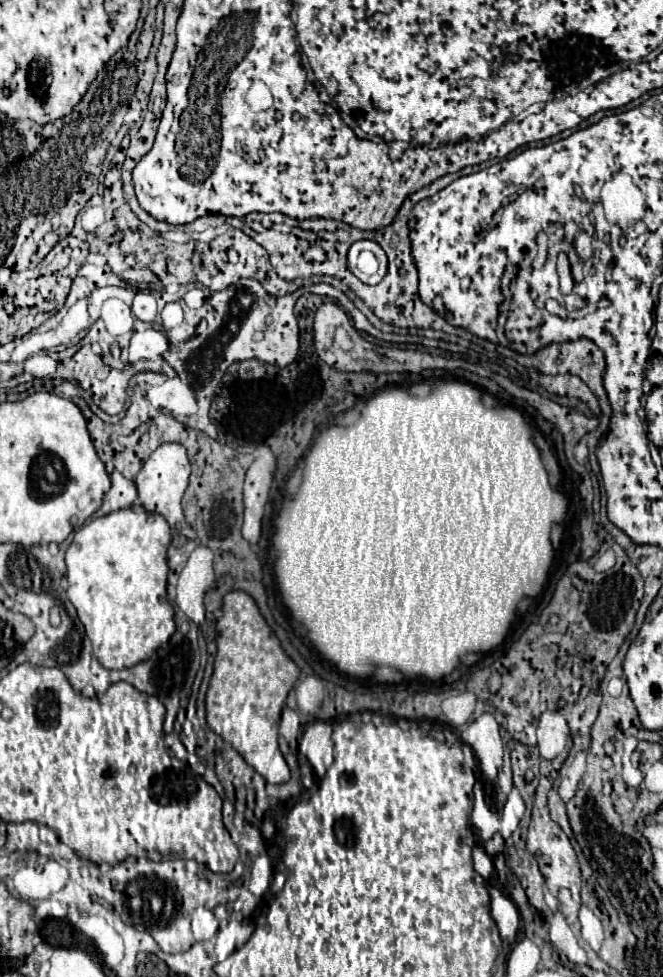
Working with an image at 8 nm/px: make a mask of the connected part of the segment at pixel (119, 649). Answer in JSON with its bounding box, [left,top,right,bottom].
[65,506,175,670]

